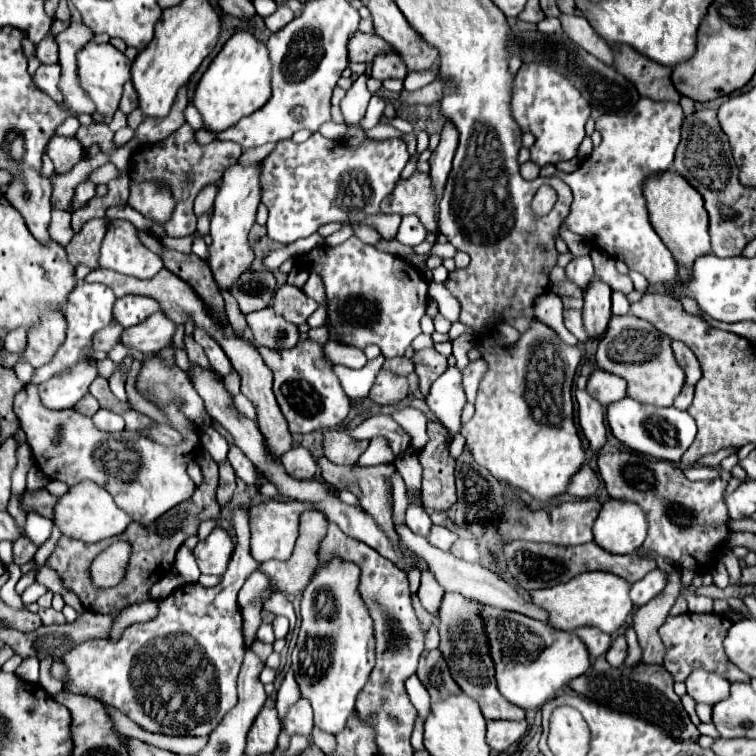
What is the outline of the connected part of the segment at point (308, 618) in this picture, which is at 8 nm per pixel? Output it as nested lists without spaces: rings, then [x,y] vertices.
[[[332,556],[326,564],[320,564],[310,584],[304,588],[300,602],[302,626],[292,652],[292,670],[302,696],[308,698],[314,708],[314,724],[328,734],[338,734],[346,726],[348,716],[354,712],[356,696],[374,668],[374,626],[364,600],[358,596],[358,578],[360,568],[356,564]]]

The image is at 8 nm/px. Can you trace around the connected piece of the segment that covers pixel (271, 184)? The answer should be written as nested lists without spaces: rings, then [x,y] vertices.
[[[314,132],[306,142],[296,144],[292,140],[280,140],[276,148],[260,162],[262,164],[262,202],[270,210],[268,236],[280,244],[292,244],[300,238],[308,238],[322,224],[328,222],[362,222],[366,216],[380,212],[380,202],[394,190],[400,180],[400,172],[408,162],[406,142],[402,138],[388,140],[364,140],[360,148],[348,148],[340,140],[328,140]]]

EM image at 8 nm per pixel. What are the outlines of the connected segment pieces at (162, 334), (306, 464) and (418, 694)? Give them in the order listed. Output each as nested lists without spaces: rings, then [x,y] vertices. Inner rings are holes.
[[[154,312],[154,316],[146,318],[142,324],[124,330],[120,344],[148,356],[152,352],[166,348],[174,336],[174,330],[176,324],[172,320],[168,320],[162,312]]]
[[[302,446],[292,448],[280,460],[282,460],[282,466],[286,468],[286,474],[294,476],[296,480],[316,478],[318,464],[316,464],[316,460],[312,458],[312,454],[306,448],[302,448]]]
[[[410,676],[406,680],[406,690],[408,690],[408,696],[410,696],[414,708],[418,710],[418,716],[422,720],[426,720],[426,716],[430,714],[430,696],[428,696],[426,688],[422,686],[422,682],[416,676]]]

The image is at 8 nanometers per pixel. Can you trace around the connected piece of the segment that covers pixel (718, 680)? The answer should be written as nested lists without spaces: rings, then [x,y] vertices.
[[[694,670],[686,678],[688,694],[702,704],[718,704],[730,696],[730,682],[718,674],[710,674],[704,670]]]

